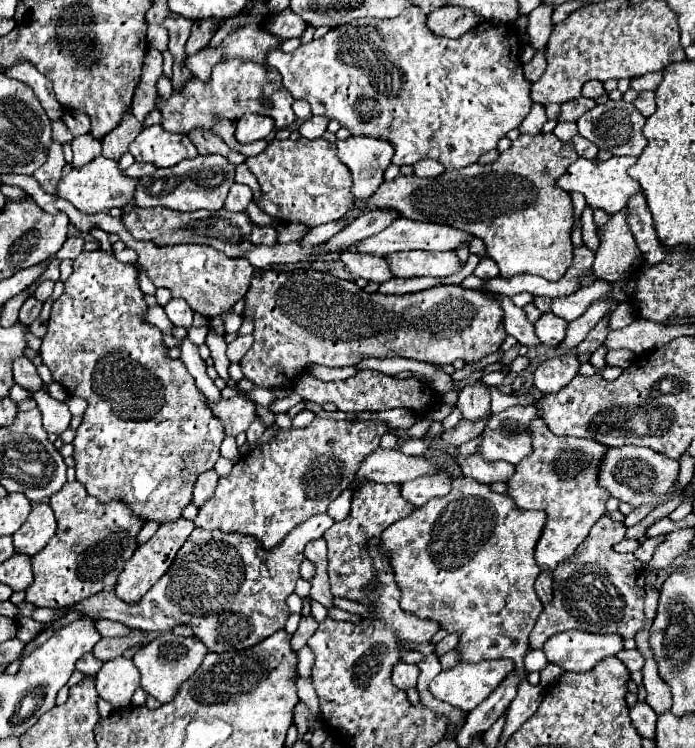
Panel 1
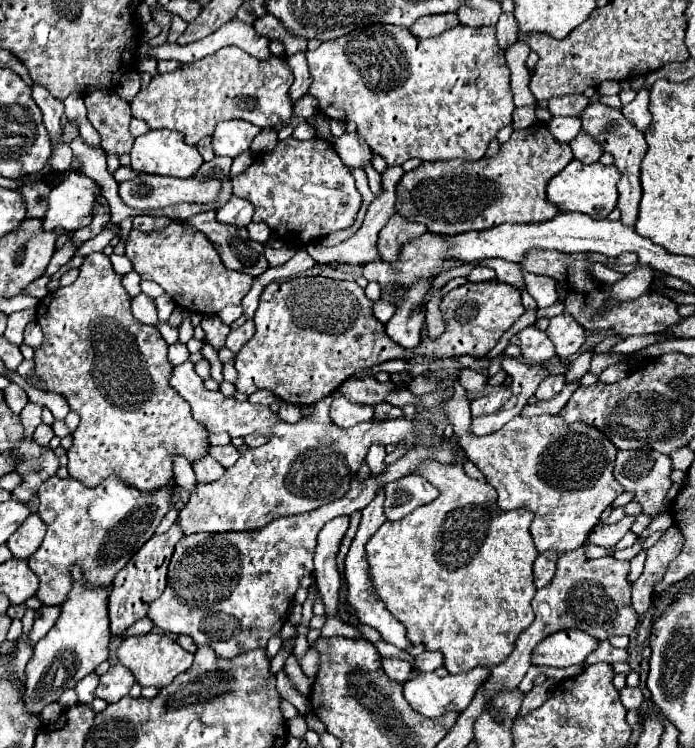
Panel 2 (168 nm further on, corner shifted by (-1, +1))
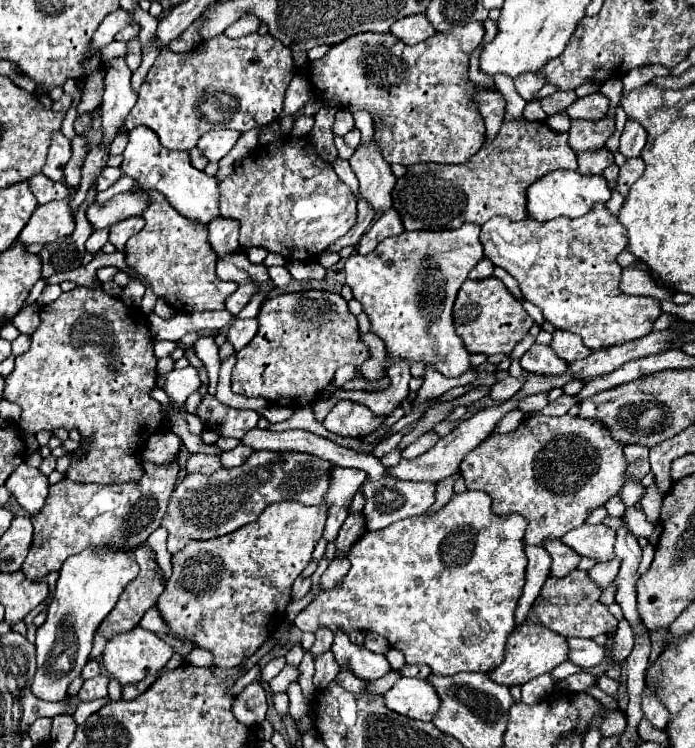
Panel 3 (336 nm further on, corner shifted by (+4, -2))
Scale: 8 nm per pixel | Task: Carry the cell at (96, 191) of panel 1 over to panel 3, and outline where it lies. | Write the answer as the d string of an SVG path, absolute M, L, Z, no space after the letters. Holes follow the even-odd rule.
M68 195L60 201L50 201L50 203L38 205L36 211L32 213L30 221L22 229L22 235L18 237L18 241L24 245L52 243L60 237L72 235L76 223L74 223L70 199L72 199L72 195Z

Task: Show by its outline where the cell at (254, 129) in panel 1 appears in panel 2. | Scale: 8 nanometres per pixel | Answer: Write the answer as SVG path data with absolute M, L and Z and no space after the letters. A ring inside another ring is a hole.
M227 120L223 124L215 126L213 132L213 152L215 156L229 156L235 158L249 150L251 140L261 132L261 128L255 128L253 124L247 124L243 120Z

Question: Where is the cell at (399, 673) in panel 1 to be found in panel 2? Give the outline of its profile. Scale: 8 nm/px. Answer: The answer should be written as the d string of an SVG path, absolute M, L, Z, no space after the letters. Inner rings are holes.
M395 656L393 658L381 658L381 660L383 660L383 670L391 680L405 682L405 678L411 672L411 664L407 660L401 660L401 658L395 658Z

